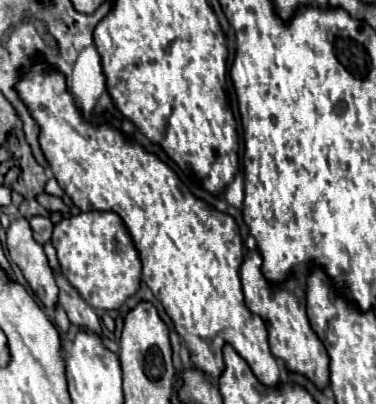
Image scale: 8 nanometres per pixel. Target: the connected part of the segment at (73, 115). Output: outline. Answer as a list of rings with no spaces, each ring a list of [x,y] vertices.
[[[39,63],[31,71],[27,71],[17,83],[17,91],[41,129],[39,143],[49,161],[53,177],[69,195],[73,205],[81,211],[83,205],[99,211],[113,211],[123,219],[143,265],[143,281],[153,291],[155,299],[163,305],[165,313],[171,317],[177,335],[183,339],[183,345],[189,351],[191,365],[203,375],[217,381],[221,377],[221,371],[225,371],[223,347],[231,345],[247,361],[253,375],[265,387],[279,387],[281,371],[269,351],[267,327],[263,319],[259,315],[253,315],[243,301],[239,269],[245,257],[243,239],[235,221],[229,215],[223,215],[211,209],[201,199],[193,197],[189,189],[179,181],[175,171],[155,155],[147,153],[141,145],[127,143],[125,137],[109,125],[95,125],[85,121],[79,109],[73,105],[73,97],[65,87],[63,75],[49,71],[45,63]]]

